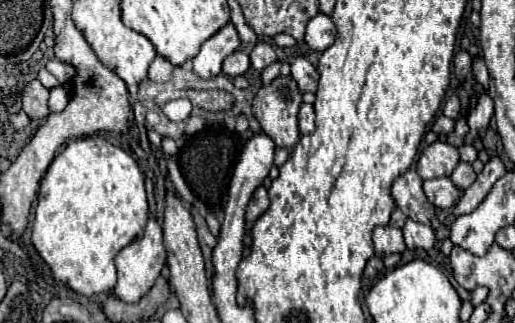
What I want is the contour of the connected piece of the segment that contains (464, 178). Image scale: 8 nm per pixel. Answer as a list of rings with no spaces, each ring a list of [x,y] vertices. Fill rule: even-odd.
[[[459,162],[457,170],[451,174],[451,180],[453,180],[453,184],[455,184],[459,190],[469,188],[469,184],[473,184],[475,178],[477,178],[477,174],[469,168],[467,162]]]

